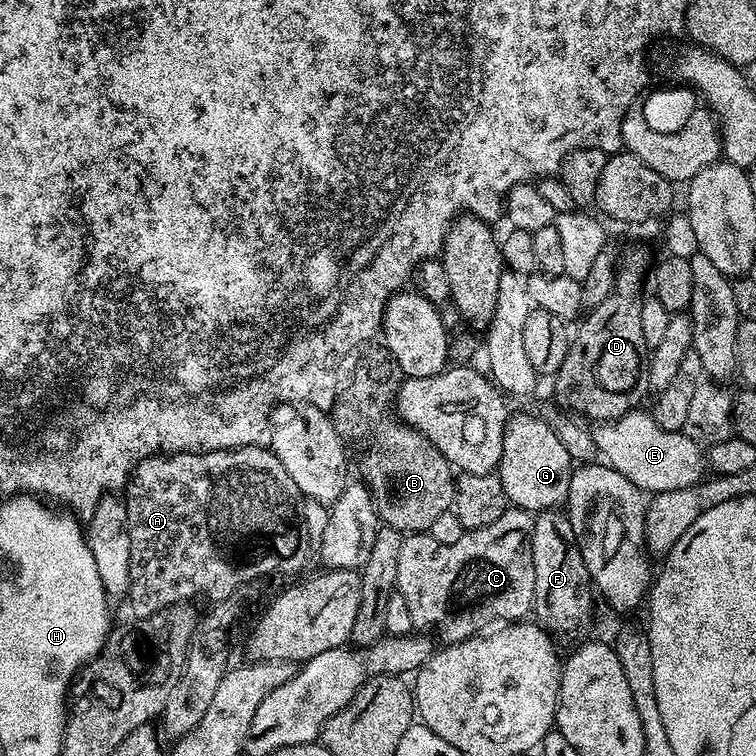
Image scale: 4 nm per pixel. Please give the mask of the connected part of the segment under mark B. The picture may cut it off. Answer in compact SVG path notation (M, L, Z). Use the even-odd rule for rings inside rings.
M380 346L377 352L372 352L365 358L364 364L356 364L348 376L348 385L344 392L348 396L340 396L331 401L330 415L332 425L341 440L351 442L357 440L364 447L364 457L360 460L359 479L364 483L372 495L374 511L381 525L388 525L403 534L424 534L434 526L434 518L453 507L456 481L454 469L448 459L438 451L417 428L401 422L394 412L394 401L400 391L402 373L398 362L388 353L388 349Z

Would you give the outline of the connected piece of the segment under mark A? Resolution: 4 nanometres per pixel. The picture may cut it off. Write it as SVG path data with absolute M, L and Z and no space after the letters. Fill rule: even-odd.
M251 444L245 448L219 448L216 452L177 452L167 458L160 454L147 456L132 472L122 496L122 503L130 538L130 582L126 600L127 603L132 603L132 612L136 618L152 616L155 612L164 611L165 608L183 605L183 600L190 599L195 592L200 596L209 596L212 602L217 602L231 595L245 582L260 578L256 576L272 576L275 572L296 572L300 568L300 543L303 545L306 540L300 514L302 497L298 486L294 486L294 478L286 474L286 466L278 462L271 447ZM236 559L244 563L241 568L236 568Z

